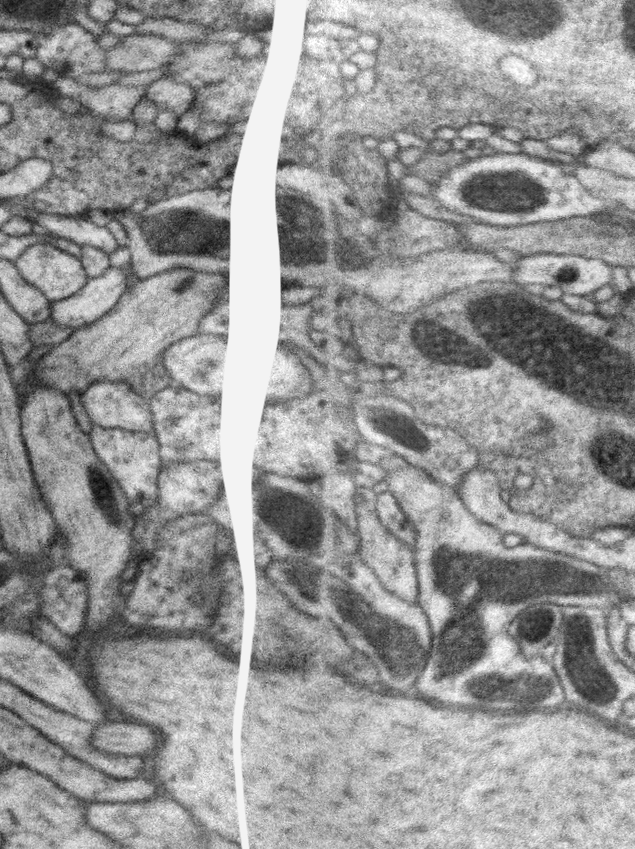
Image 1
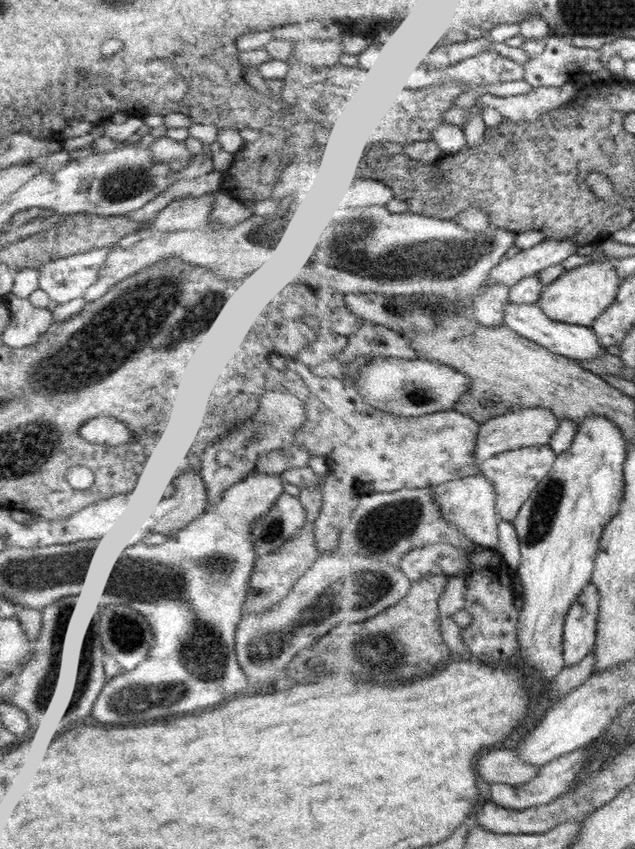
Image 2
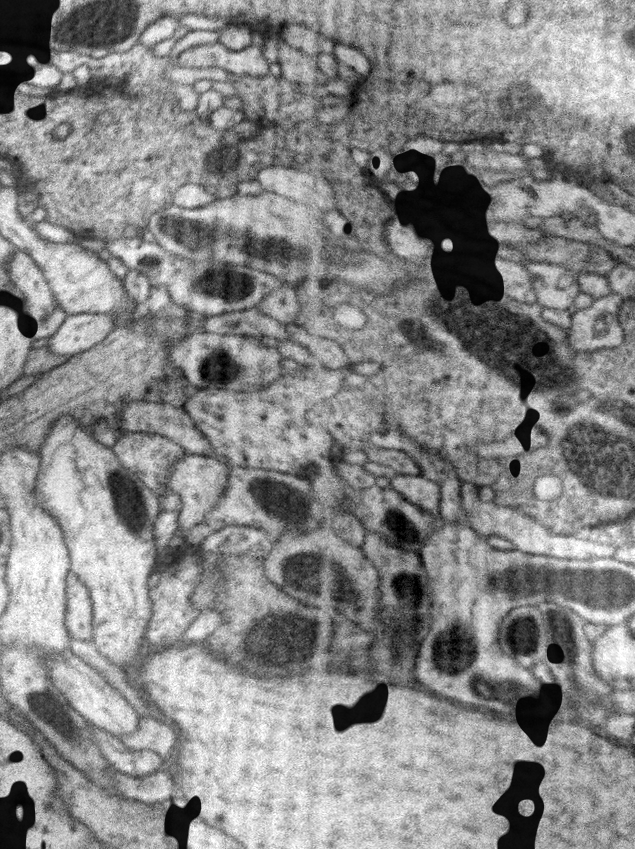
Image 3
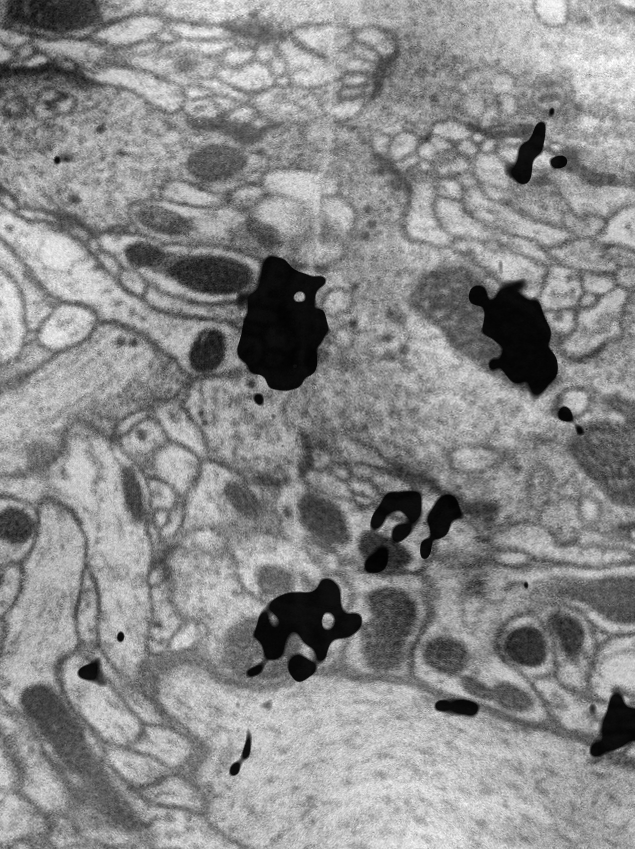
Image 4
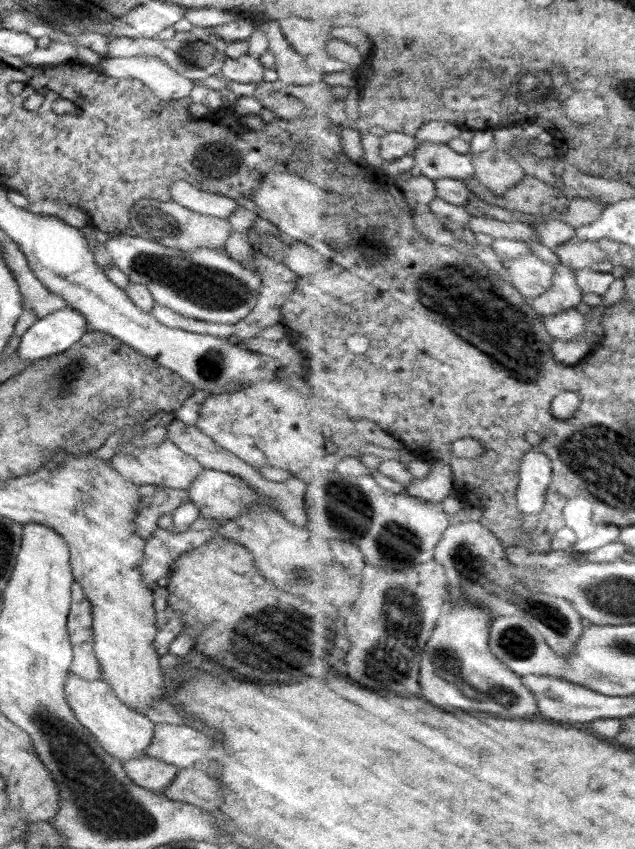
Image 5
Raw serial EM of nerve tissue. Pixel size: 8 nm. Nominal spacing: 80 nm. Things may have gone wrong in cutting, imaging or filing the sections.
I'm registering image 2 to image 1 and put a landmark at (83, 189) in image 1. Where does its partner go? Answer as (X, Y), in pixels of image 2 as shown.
(547, 207)

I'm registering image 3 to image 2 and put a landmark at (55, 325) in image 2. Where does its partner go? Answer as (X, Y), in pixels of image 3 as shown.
(570, 328)

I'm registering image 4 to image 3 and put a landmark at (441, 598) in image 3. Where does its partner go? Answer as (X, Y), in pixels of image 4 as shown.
(433, 607)

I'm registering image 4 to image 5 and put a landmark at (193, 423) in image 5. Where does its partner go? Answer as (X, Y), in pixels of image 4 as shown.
(187, 409)

